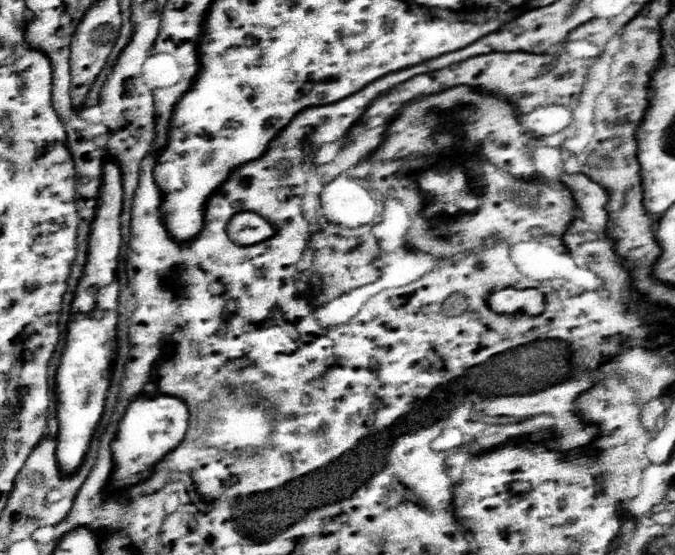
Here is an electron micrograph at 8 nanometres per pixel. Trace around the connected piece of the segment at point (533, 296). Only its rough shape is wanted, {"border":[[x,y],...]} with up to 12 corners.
{"border":[[501,287],[489,307],[501,315],[541,315],[545,293],[533,287]]}

